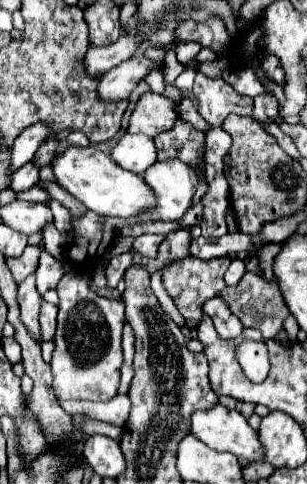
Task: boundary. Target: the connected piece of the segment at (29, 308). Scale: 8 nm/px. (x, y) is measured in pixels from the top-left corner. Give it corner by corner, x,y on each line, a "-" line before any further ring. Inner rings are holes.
30,275
28,279
24,279
22,283
18,283
18,305
20,305
20,321
26,325
28,333
32,333
34,341
40,343
40,323
38,323
38,315
40,315
40,293
34,287
34,275

